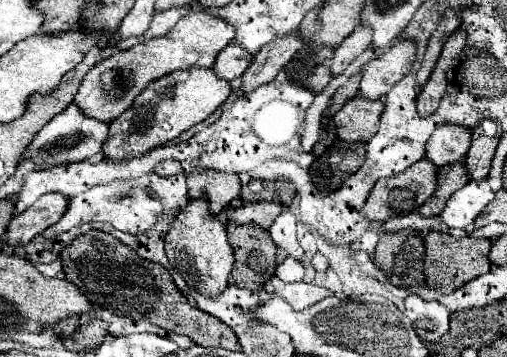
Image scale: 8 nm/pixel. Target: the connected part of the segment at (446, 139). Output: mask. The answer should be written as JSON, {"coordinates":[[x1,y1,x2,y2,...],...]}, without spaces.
{"coordinates":[[439,127,427,141,425,159,433,161,435,167,461,161,471,145,471,133,465,127]]}

